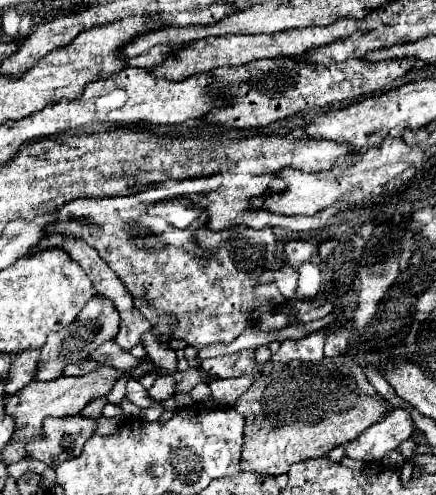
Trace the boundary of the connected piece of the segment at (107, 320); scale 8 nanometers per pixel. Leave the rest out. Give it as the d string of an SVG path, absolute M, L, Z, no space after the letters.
M93 296L87 302L87 306L81 310L81 314L75 322L71 322L65 330L59 330L47 338L45 346L41 348L41 358L37 364L35 380L53 380L53 378L63 376L63 370L69 362L83 362L97 346L101 346L107 340L113 340L117 330L119 330L119 314L117 314L113 302L105 300L103 296L99 296L99 298Z

